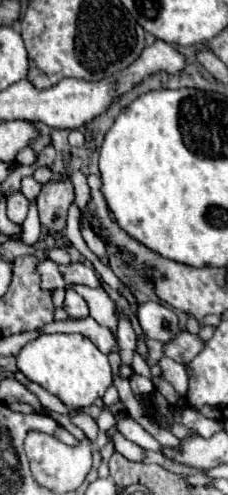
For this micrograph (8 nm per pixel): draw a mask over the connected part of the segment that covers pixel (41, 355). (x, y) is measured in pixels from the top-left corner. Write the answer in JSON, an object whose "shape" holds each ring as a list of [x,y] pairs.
{"shape":[[[79,333],[39,335],[29,341],[17,355],[17,369],[51,395],[57,395],[69,409],[81,409],[97,403],[107,387],[113,385],[113,373],[107,355],[103,355],[87,337]]]}

